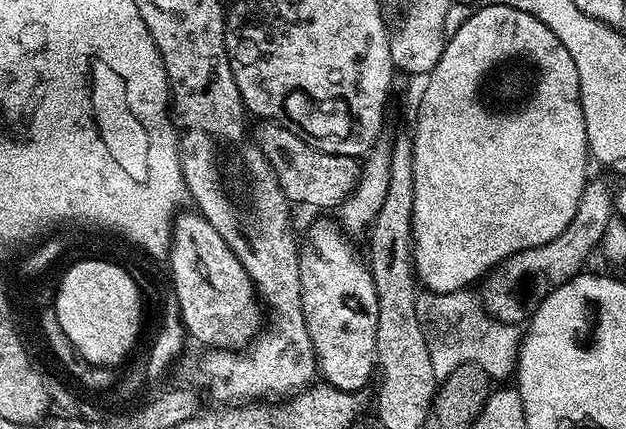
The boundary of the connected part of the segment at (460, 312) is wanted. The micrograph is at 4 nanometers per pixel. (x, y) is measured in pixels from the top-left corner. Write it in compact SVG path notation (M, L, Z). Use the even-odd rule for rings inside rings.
M468 289L448 293L424 291L417 294L415 307L431 366L438 379L451 378L463 365L477 365L496 383L507 382L504 380L515 374L521 330L515 324L492 317L476 293Z

